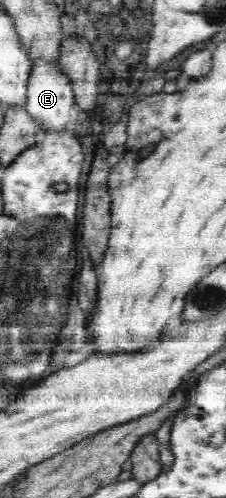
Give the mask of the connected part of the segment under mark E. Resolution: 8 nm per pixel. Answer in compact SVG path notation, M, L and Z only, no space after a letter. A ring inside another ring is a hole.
M41 58L31 61L26 94L27 114L35 118L36 123L39 123L42 129L47 129L47 126L53 126L54 129L63 129L63 126L69 123L69 111L72 110L71 107L75 102L74 91L71 87L71 80L67 78L66 73L63 73L63 67L59 64L58 59L49 61Z

